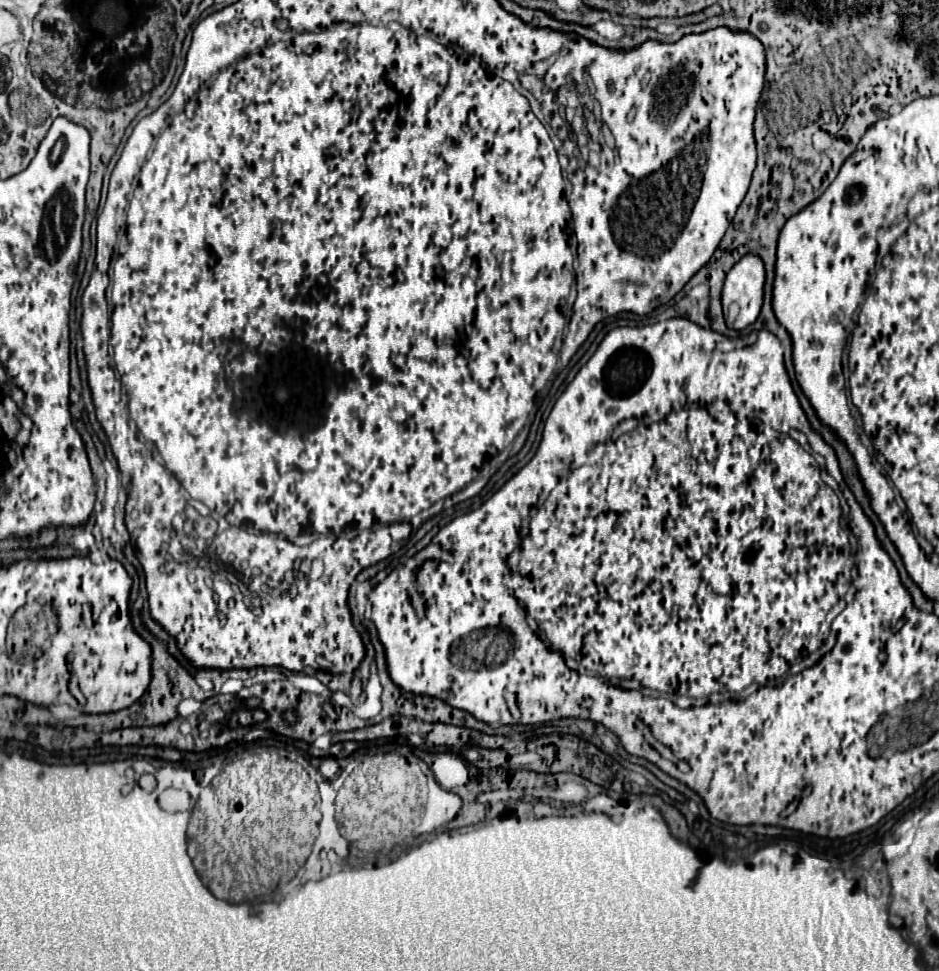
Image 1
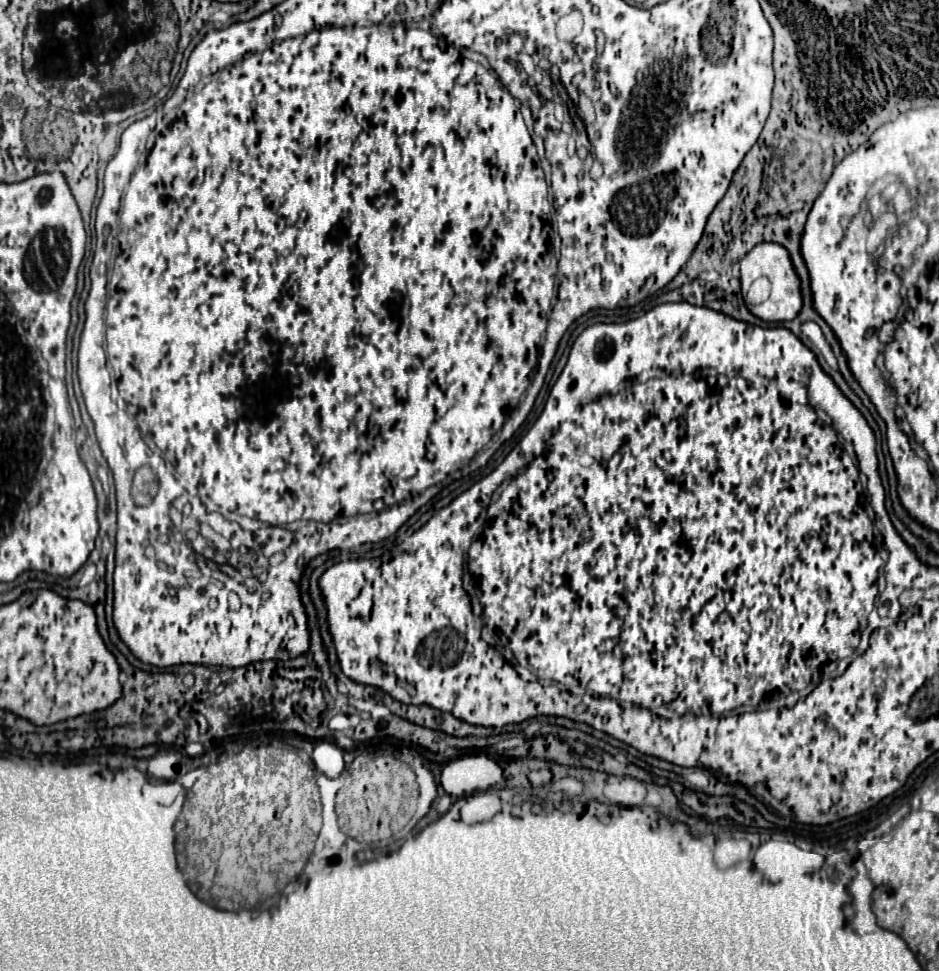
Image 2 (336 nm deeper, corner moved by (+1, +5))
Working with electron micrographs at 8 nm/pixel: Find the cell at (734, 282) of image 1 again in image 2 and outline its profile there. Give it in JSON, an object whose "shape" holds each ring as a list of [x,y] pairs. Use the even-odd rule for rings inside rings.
{"shape":[[[762,242],[758,246],[754,246],[740,262],[740,286],[742,286],[742,294],[746,294],[748,286],[760,278],[760,276],[766,276],[770,282],[772,282],[772,294],[768,298],[768,302],[762,302],[758,306],[750,306],[748,310],[762,318],[762,320],[768,320],[768,322],[786,322],[786,320],[792,320],[796,318],[796,314],[800,312],[802,308],[802,294],[800,294],[800,280],[794,272],[794,266],[788,258],[788,252],[784,246],[780,244],[774,244],[774,242]]]}

